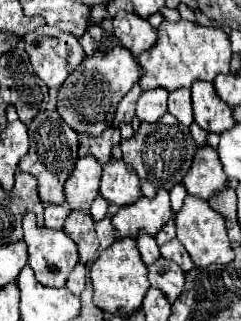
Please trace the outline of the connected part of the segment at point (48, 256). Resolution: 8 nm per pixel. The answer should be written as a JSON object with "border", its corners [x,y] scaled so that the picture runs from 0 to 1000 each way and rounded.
{"border":[[[108,664],[91,682],[100,713],[100,751],[116,763],[116,819],[149,850],[149,869],[191,894],[266,894],[290,844],[324,819],[324,776],[315,757],[290,751],[290,738],[257,713],[207,713],[207,707],[158,707],[141,688],[141,664]]]}

